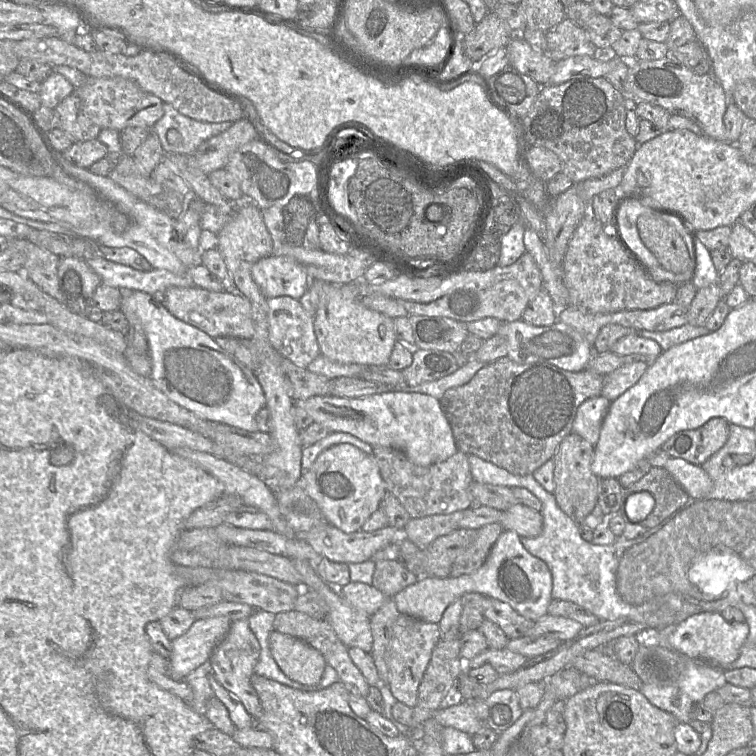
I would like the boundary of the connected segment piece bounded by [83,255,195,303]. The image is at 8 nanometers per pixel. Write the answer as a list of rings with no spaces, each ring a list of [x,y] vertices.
[[[100,255],[83,257],[99,275],[105,285],[118,289],[131,289],[150,294],[162,303],[169,287],[193,287],[195,284],[187,275],[176,275],[165,269],[152,268],[149,271],[136,270],[130,266],[105,259]]]

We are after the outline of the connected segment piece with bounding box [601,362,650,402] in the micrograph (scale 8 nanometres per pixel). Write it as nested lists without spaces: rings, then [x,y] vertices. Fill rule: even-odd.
[[[633,362],[605,375],[601,395],[614,401],[639,381],[649,365],[646,362]]]

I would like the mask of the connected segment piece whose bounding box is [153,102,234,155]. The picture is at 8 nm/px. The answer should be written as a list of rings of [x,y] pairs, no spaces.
[[[164,103],[164,115],[153,130],[157,134],[164,154],[194,155],[207,139],[228,130],[234,122],[209,123],[194,120],[178,112],[171,104]]]

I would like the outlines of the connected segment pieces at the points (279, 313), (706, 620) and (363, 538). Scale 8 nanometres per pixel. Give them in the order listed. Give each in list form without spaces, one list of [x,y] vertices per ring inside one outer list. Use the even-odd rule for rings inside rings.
[[[289,296],[267,299],[268,334],[273,348],[298,367],[306,368],[319,354],[320,347],[314,332],[314,318],[309,315],[299,300]]]
[[[701,612],[680,622],[669,636],[668,644],[686,658],[705,661],[726,671],[729,670],[728,666],[738,659],[748,635],[749,626],[746,622],[730,624],[720,613]]]
[[[330,523],[317,525],[297,535],[305,539],[320,556],[346,564],[367,561],[386,544],[405,538],[403,529],[389,525],[373,532],[359,530],[345,533]]]

